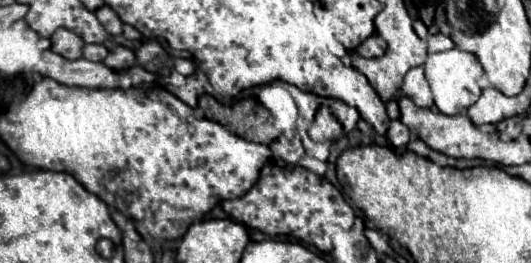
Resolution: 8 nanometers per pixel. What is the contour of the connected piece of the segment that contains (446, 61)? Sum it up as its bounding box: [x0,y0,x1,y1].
[424,47,484,115]

